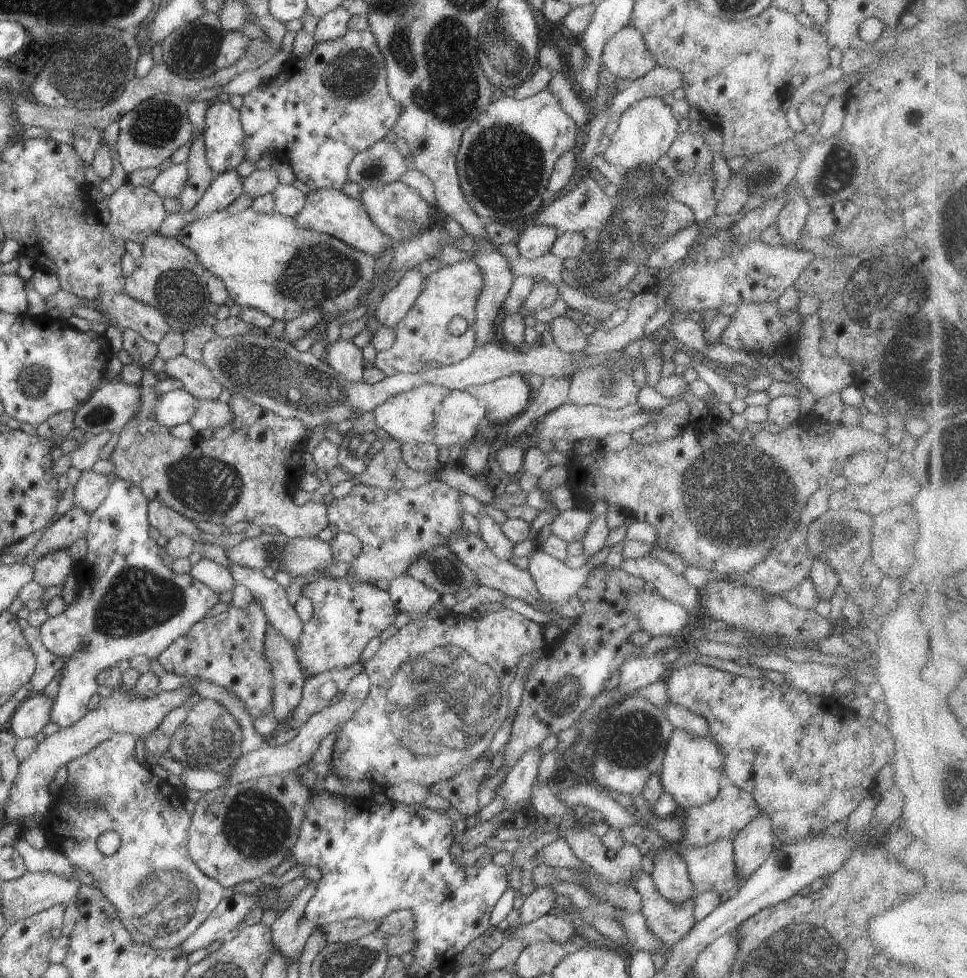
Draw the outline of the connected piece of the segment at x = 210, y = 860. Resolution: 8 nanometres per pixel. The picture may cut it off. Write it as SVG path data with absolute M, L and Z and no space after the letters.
M295 771L252 778L239 784L207 791L195 803L196 808L191 815L186 842L191 860L201 872L222 884L222 887L226 889L271 874L273 868L279 866L291 854L290 848L298 840L300 824L306 816L306 802L310 800L311 791L300 783L300 777Z

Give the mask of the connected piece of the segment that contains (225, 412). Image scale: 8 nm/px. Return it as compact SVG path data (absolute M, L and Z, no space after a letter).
M198 398L196 412L190 418L189 423L198 433L206 428L218 429L232 424L232 413L228 403Z

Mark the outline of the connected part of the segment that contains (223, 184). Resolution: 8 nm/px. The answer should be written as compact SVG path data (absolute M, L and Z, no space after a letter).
M236 169L216 176L200 202L190 212L183 214L184 221L190 222L198 216L208 216L210 212L227 209L242 195L243 190L243 179Z

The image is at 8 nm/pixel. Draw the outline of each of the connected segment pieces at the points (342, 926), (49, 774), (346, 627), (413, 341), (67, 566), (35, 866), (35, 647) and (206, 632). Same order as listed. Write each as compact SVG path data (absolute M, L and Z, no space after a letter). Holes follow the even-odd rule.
M350 918L349 920L332 922L321 928L326 935L328 943L347 944L354 942L362 936L374 933L381 920L363 920L362 918Z
M121 685L113 689L111 695L108 693L102 696L98 708L88 710L78 722L68 727L61 727L52 736L41 736L34 752L20 762L18 775L12 784L5 807L6 821L23 824L34 817L34 814L45 816L50 812L54 800L51 784L57 775L63 773L68 763L87 754L114 734L127 733L139 738L157 730L164 717L175 708L183 706L192 694L194 694L192 686L180 686L168 692L163 691L154 698L142 699L138 696L130 696L130 691Z
M323 577L306 582L302 595L309 598L314 606L312 619L304 624L298 650L295 650L297 662L306 679L332 668L347 668L354 664L361 658L367 644L394 624L399 614L392 596L374 583L355 583L347 578Z
M472 259L444 266L428 275L414 306L406 312L394 329L394 343L388 350L378 353L375 368L386 376L399 373L418 373L426 369L428 362L450 365L464 360L476 350L475 321L476 304L482 291L482 272ZM454 316L461 316L468 323L468 330L462 336L454 336L448 330L448 322Z
M68 549L50 552L32 566L34 569L33 581L38 582L44 588L64 583L68 574L74 571L74 564Z
M21 833L12 842L13 848L22 854L26 869L29 872L48 871L52 874L58 874L62 878L74 878L74 870L72 865L62 853L54 851L49 846L42 850L35 850L23 840Z
M31 625L25 631L26 641L29 642L30 649L36 654L37 668L36 674L30 680L32 693L41 692L63 668L66 658L60 658L56 654L44 647L41 642L41 633L38 627Z
M252 600L245 608L230 606L225 612L213 617L202 618L197 624L190 628L189 632L182 634L180 638L174 640L162 654L156 656L156 660L162 665L167 673L173 673L179 676L200 678L208 683L224 687L230 690L240 698L248 712L253 718L260 718L272 712L272 664L266 660L266 630L268 630L269 621L262 604L258 600Z

